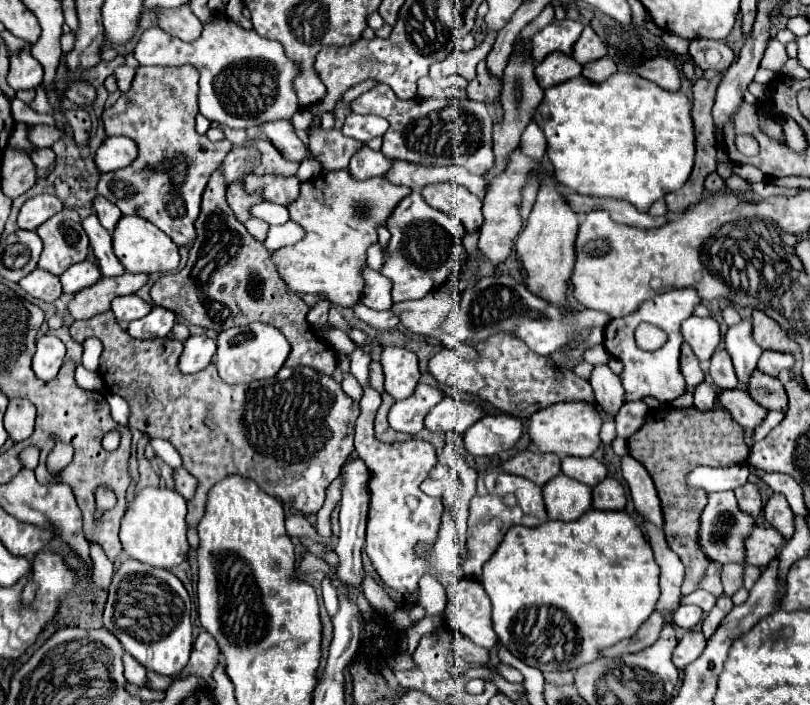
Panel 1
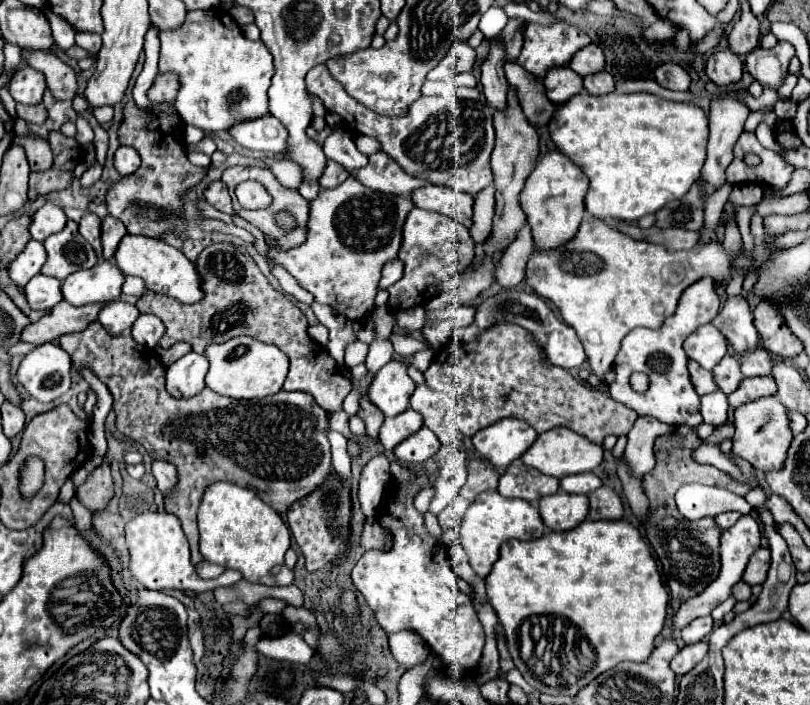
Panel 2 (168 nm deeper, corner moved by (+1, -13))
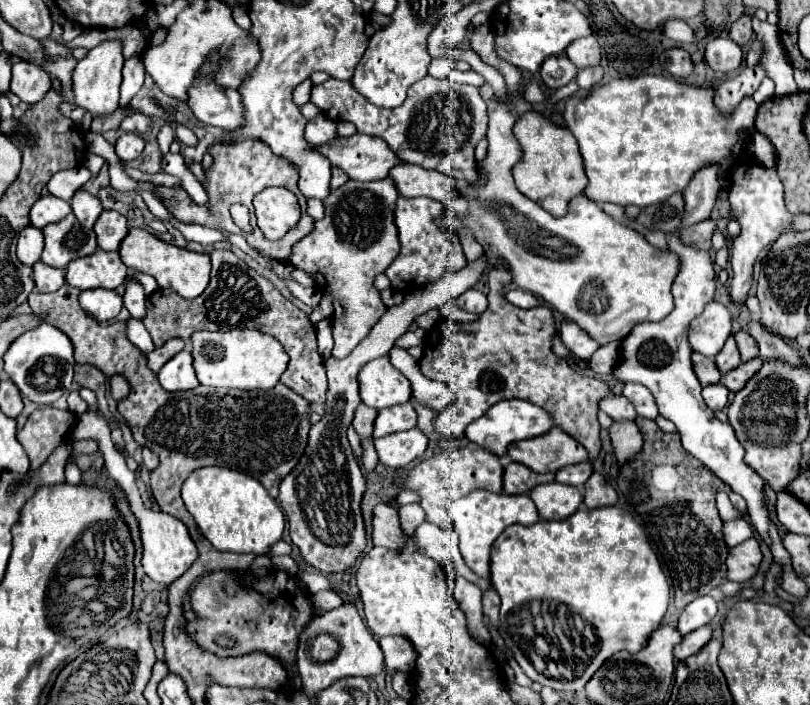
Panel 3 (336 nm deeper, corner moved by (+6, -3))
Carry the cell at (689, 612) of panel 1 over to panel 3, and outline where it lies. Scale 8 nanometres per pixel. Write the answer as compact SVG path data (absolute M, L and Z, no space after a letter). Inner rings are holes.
M701 596L697 600L693 600L689 606L683 608L681 616L679 616L679 632L685 636L705 624L709 624L713 620L713 616L717 614L717 602L713 596Z

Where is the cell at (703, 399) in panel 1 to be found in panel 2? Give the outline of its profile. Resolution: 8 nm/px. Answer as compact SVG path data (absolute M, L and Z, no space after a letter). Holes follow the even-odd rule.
M720 390L702 396L702 416L706 424L720 426L728 420L728 400Z

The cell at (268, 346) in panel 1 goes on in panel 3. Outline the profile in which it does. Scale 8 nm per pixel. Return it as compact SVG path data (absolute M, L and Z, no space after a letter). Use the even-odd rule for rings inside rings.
M229 330L229 332L197 332L191 336L197 380L213 388L239 390L269 390L285 372L289 356L283 346L259 330Z

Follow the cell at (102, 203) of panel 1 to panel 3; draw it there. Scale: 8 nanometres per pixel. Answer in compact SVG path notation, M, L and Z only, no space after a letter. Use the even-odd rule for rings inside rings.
M105 210L97 218L93 230L97 234L97 244L101 250L117 250L127 234L127 220L115 210Z

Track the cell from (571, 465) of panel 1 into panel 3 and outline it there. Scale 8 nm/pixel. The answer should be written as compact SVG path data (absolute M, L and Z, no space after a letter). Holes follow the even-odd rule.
M579 462L579 464L573 464L573 466L561 468L555 476L557 476L557 482L561 482L561 484L571 484L571 486L581 488L589 480L591 474L593 474L591 462Z

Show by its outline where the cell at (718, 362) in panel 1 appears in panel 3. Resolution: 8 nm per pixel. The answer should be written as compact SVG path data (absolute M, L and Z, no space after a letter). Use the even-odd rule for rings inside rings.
M733 336L727 338L723 350L721 350L721 352L717 354L717 358L715 358L715 364L717 364L717 368L719 368L721 374L727 374L729 370L733 370L733 368L737 368L737 366L741 364Z

